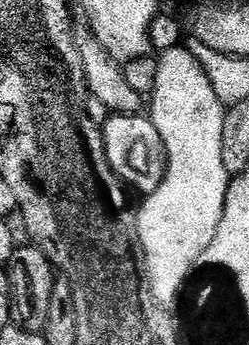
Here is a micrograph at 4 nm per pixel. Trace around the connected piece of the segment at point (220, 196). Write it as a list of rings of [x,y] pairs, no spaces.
[[[184,48],[164,50],[156,57],[159,71],[155,91],[148,97],[148,116],[162,137],[168,162],[160,187],[148,194],[143,200],[146,202],[141,203],[138,209],[139,243],[142,248],[140,261],[144,266],[145,284],[158,304],[165,307],[177,306],[188,279],[188,271],[192,271],[192,263],[196,263],[197,257],[208,251],[212,239],[216,239],[226,206],[226,193],[230,190],[232,180],[232,174],[224,167],[222,154],[226,109],[213,90],[212,82],[199,61],[199,54],[189,53]]]

